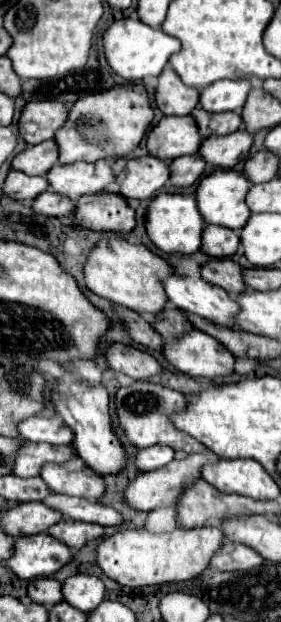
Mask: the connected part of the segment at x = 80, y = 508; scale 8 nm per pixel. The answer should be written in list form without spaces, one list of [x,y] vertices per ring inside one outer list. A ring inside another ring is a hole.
[[[50,493],[44,499],[44,505],[50,509],[56,509],[58,513],[64,515],[64,519],[76,519],[76,521],[86,521],[86,523],[98,523],[98,525],[120,525],[122,515],[98,501],[88,501],[80,497],[70,497],[70,495],[56,495]]]

